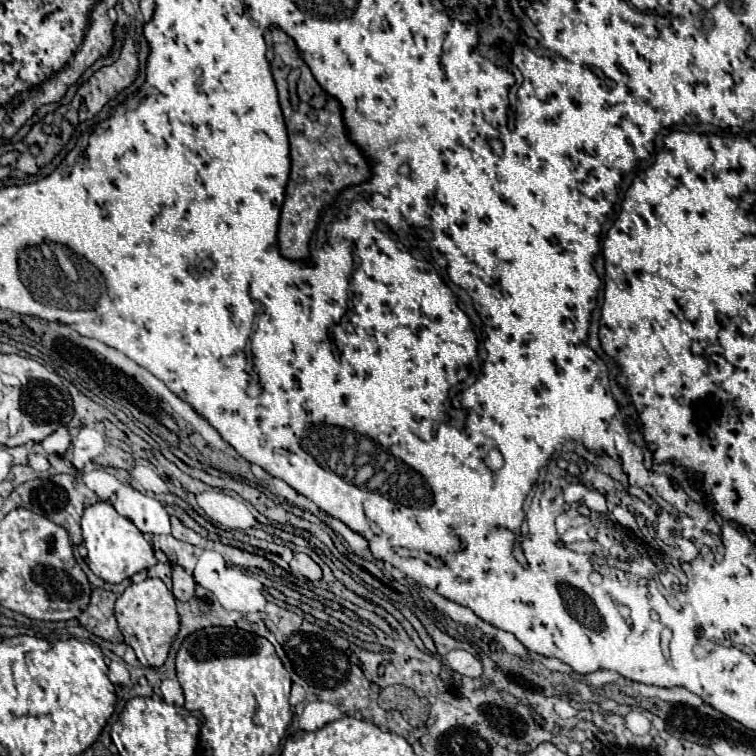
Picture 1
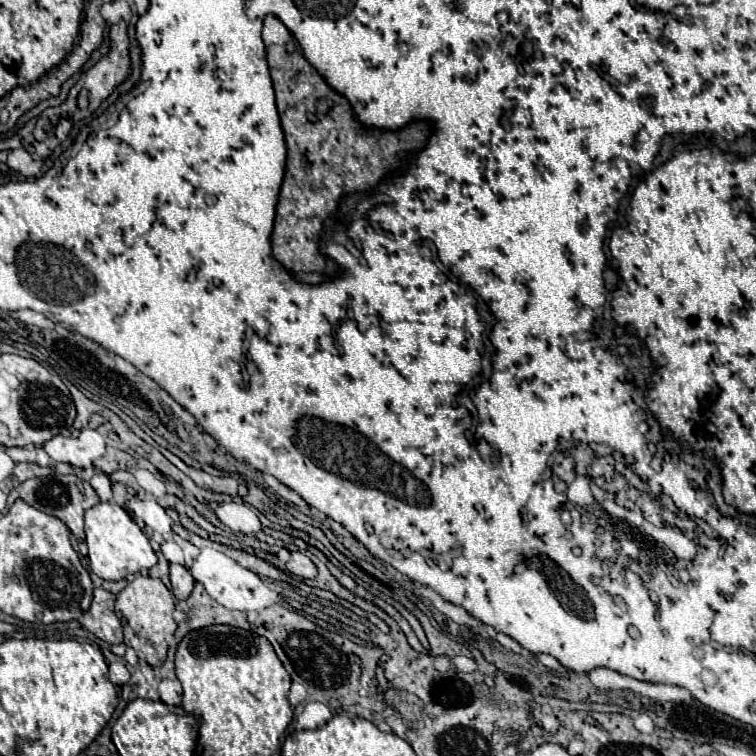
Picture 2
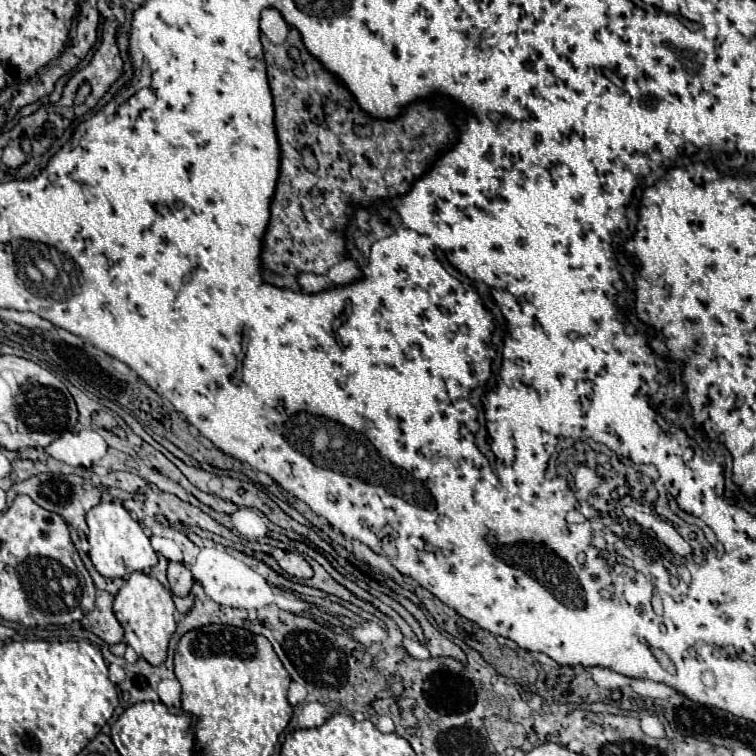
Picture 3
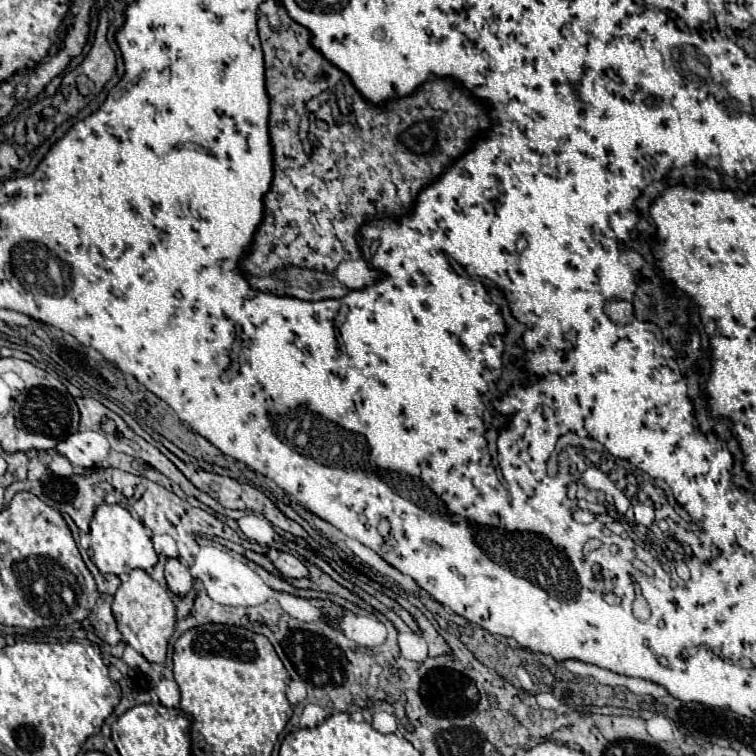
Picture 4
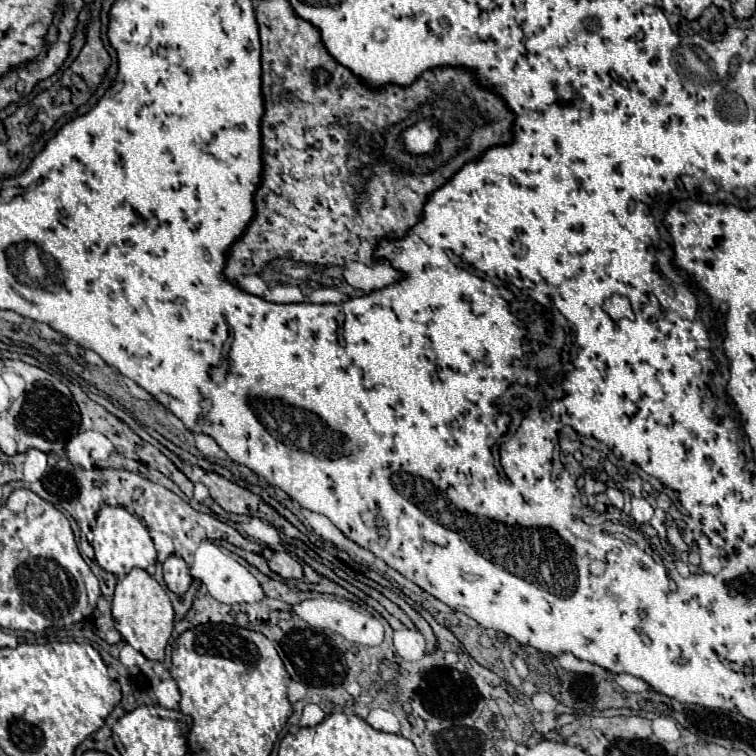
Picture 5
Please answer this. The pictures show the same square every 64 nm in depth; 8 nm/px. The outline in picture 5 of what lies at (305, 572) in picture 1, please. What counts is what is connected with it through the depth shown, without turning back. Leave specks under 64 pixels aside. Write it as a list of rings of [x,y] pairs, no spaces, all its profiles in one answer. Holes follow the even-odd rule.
[[[274,552],[268,558],[268,566],[282,578],[296,578],[296,580],[302,578],[302,566],[286,552]]]

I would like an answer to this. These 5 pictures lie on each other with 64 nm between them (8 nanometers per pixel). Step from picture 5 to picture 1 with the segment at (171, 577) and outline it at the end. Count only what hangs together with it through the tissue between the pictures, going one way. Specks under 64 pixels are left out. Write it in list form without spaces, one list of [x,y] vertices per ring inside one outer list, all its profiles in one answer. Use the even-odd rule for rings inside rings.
[[[180,566],[172,568],[172,584],[174,584],[172,592],[174,592],[174,596],[178,600],[188,602],[190,598],[194,598],[194,586],[196,586],[196,582],[194,582],[192,574],[188,574],[184,568],[180,568]]]

